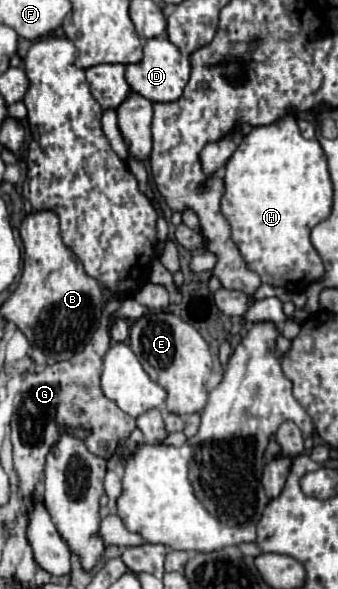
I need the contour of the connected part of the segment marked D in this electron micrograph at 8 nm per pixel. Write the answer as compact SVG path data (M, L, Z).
M166 32L154 39L148 39L148 43L144 45L144 57L140 63L126 65L126 81L130 83L132 91L146 97L152 103L180 99L188 79L190 79L190 61L180 53L178 47L172 45Z

